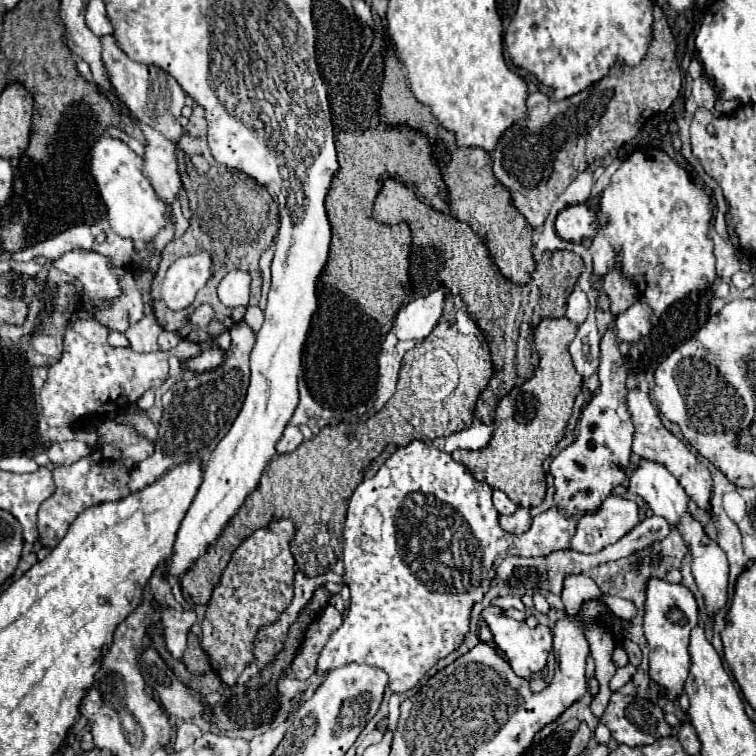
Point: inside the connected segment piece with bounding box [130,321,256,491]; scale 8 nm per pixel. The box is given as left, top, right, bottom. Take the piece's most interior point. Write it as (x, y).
(198, 412)

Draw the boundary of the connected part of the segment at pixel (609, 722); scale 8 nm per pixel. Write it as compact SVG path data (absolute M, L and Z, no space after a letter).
M612 693L610 697L610 703L604 711L604 715L600 717L600 723L606 725L612 733L612 737L618 741L618 743L624 743L628 747L644 747L644 745L652 745L654 741L662 739L662 737L668 737L672 733L672 727L666 723L664 719L664 711L646 701L646 699L640 699L640 697L634 697L634 695L622 695L622 693Z

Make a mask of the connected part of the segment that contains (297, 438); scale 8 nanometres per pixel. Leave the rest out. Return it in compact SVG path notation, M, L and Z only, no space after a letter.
M288 425L286 431L284 431L284 435L282 435L282 439L280 439L280 443L276 445L276 451L278 453L292 453L292 451L296 451L300 447L302 441L304 439L302 439L300 429L294 427L294 425Z

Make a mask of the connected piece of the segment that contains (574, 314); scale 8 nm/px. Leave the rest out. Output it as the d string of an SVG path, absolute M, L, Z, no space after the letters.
M574 289L574 293L568 297L568 309L566 309L566 317L574 323L584 323L586 317L588 317L588 309L590 309L590 303L588 303L588 297L582 289Z

